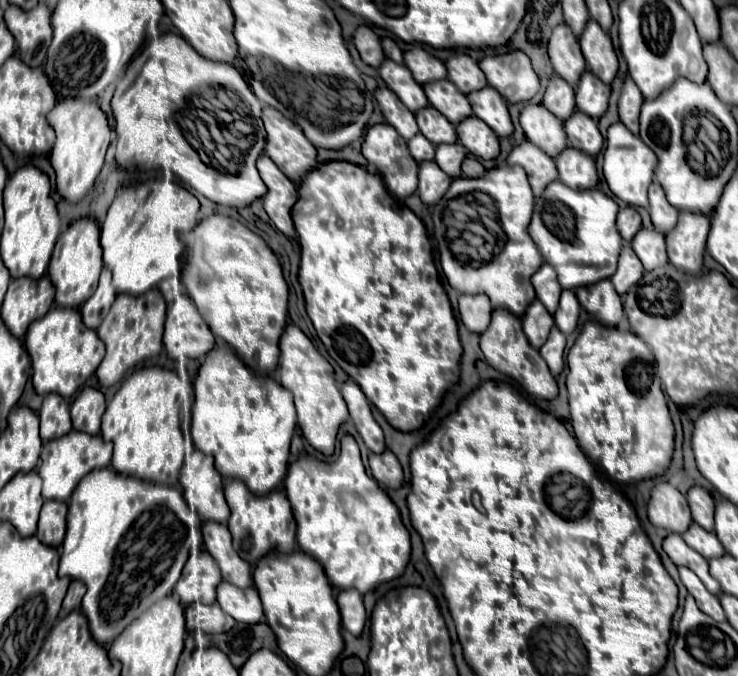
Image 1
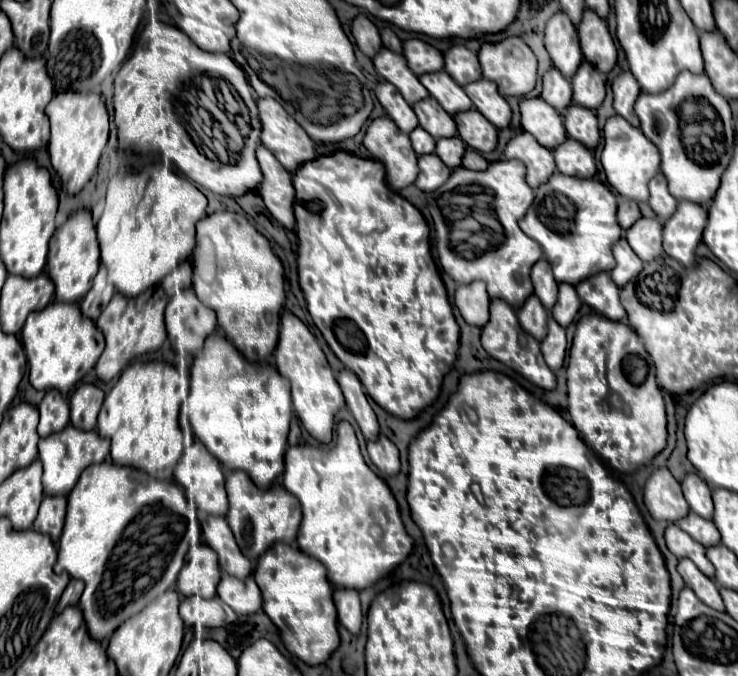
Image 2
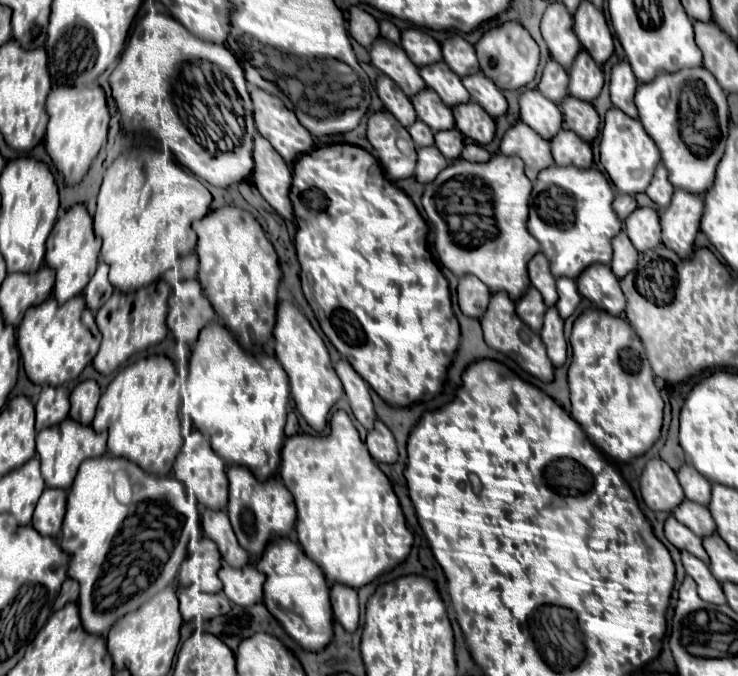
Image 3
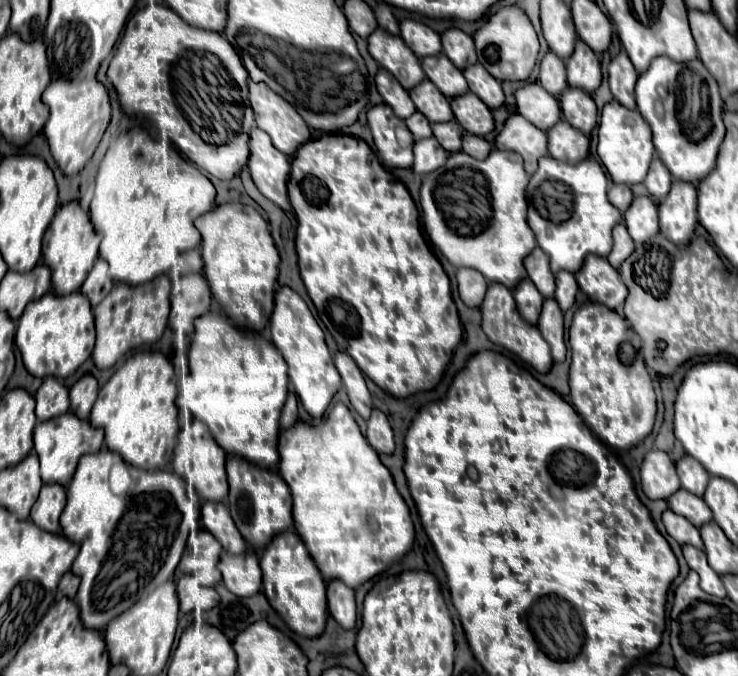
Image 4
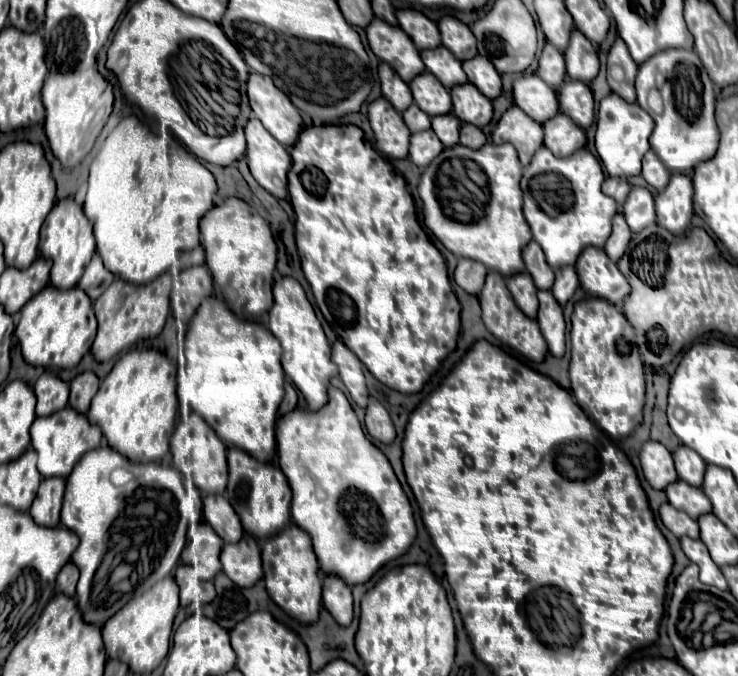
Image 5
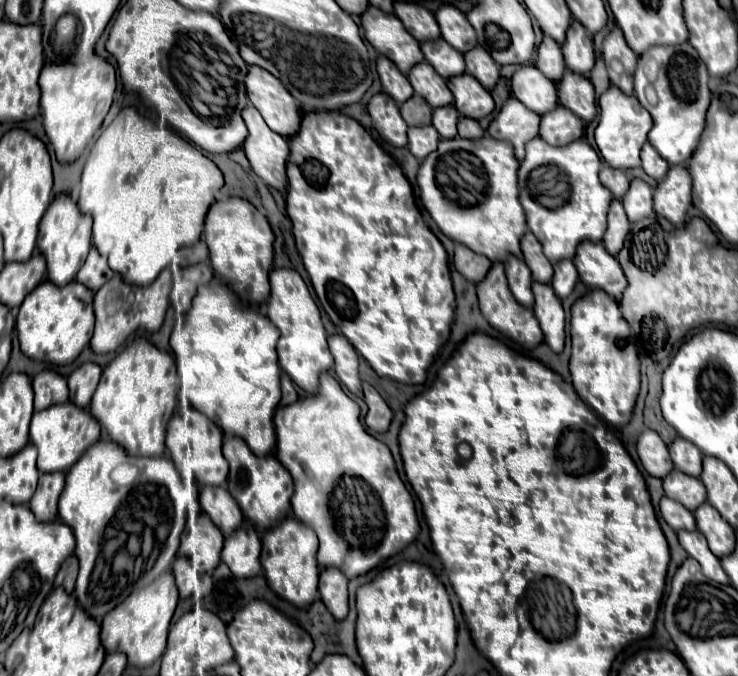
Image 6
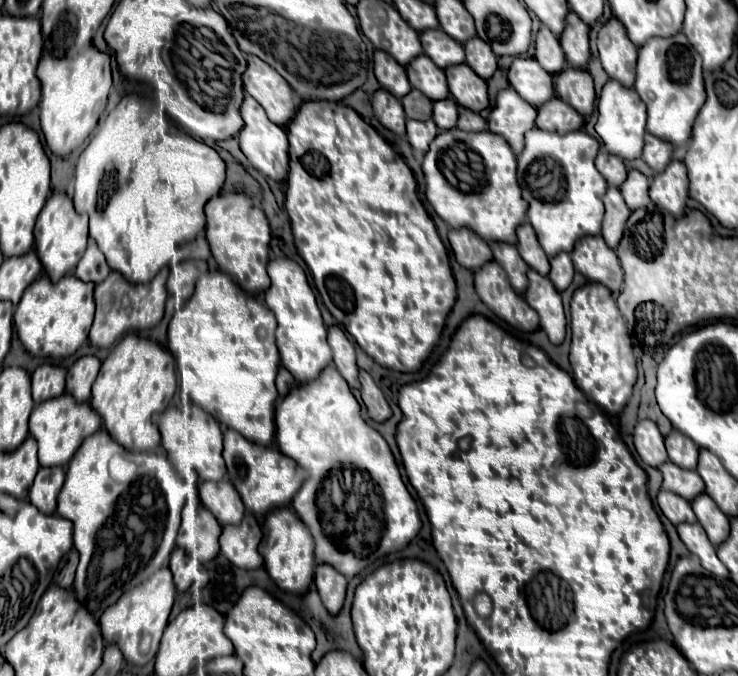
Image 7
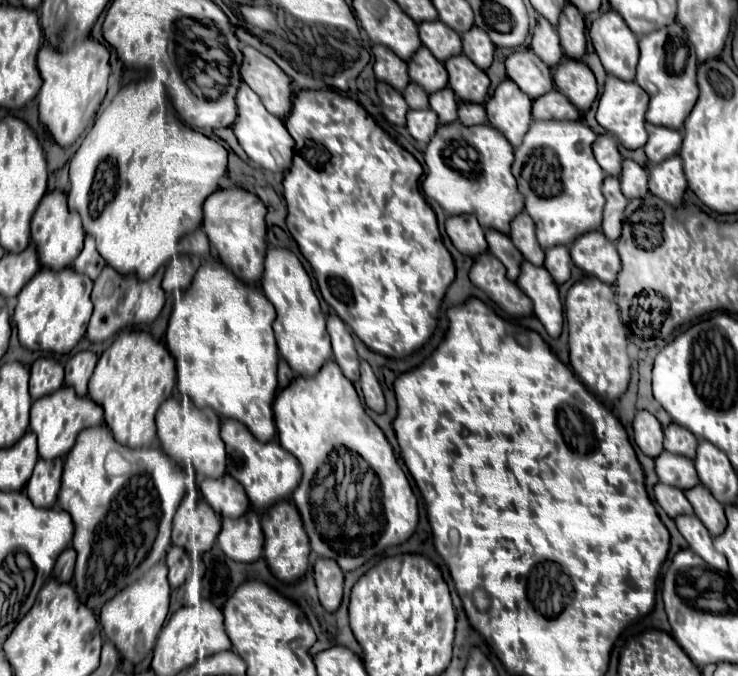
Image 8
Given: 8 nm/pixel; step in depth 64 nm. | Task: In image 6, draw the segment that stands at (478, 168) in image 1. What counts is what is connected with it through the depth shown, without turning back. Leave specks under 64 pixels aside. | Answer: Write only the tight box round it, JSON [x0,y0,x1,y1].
[458,116,484,140]

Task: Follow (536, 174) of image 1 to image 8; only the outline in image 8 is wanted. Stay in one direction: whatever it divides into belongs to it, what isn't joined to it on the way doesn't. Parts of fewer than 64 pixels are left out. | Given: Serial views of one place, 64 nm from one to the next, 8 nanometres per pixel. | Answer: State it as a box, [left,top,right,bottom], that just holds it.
[484,78,532,146]

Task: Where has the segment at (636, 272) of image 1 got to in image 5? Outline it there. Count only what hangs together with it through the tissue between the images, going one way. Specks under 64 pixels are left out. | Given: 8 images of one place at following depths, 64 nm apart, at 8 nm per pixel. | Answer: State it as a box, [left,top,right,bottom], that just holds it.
[604,212,632,262]

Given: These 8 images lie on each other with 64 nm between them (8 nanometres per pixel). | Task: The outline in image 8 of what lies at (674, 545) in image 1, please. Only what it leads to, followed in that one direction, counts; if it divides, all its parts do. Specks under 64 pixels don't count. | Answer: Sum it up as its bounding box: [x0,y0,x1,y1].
[654,482,694,518]

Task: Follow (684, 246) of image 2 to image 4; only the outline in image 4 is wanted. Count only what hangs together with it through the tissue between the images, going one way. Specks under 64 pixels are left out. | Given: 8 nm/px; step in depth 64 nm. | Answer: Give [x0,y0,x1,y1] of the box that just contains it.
[658,180,696,244]

